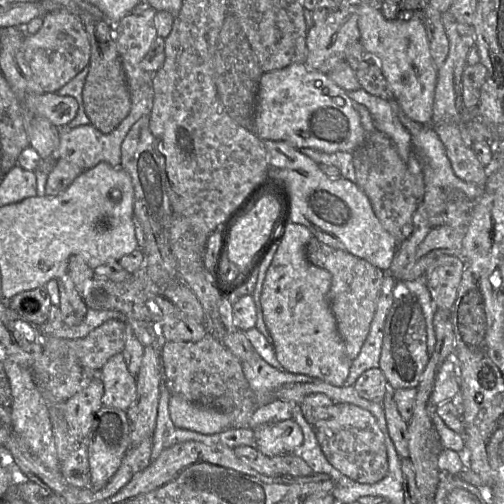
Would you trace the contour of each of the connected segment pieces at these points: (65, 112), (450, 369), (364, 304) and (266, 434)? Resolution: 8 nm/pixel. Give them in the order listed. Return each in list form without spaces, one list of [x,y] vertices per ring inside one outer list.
[[[56,93],[28,94],[24,105],[34,114],[47,118],[57,128],[71,122],[78,110],[73,97],[62,97]]]
[[[453,353],[444,360],[435,378],[432,401],[438,406],[458,398],[460,393],[459,364]]]
[[[315,237],[309,240],[305,253],[311,264],[327,270],[332,276],[328,299],[337,329],[345,344],[346,356],[353,361],[359,355],[370,332],[385,272],[368,261],[333,248]]]
[[[293,419],[262,424],[253,431],[255,448],[269,457],[294,454],[303,443],[302,429]]]

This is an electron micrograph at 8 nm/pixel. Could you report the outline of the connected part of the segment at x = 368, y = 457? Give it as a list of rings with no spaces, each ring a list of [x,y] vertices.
[[[336,403],[337,413],[313,424],[317,442],[328,462],[351,480],[372,484],[388,473],[387,448],[376,418],[366,409],[349,403]]]

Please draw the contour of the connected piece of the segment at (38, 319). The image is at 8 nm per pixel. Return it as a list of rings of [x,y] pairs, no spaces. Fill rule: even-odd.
[[[44,286],[21,292],[6,300],[6,303],[21,320],[34,325],[47,323],[52,305],[50,296]]]

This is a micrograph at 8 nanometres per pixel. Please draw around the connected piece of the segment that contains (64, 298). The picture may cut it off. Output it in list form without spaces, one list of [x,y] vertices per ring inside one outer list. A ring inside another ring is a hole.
[[[68,272],[56,280],[60,293],[58,308],[61,312],[62,322],[67,326],[77,326],[84,320],[88,307],[75,288]]]

